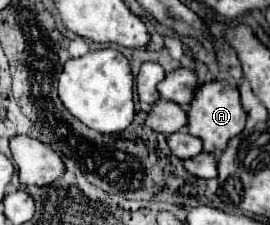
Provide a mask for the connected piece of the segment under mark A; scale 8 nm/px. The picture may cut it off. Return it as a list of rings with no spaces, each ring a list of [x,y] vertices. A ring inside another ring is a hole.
[[[214,80],[200,86],[188,110],[188,132],[204,142],[204,152],[212,154],[224,152],[228,140],[238,132],[242,132],[244,124],[246,124],[246,112],[236,86],[228,84],[226,80]]]

